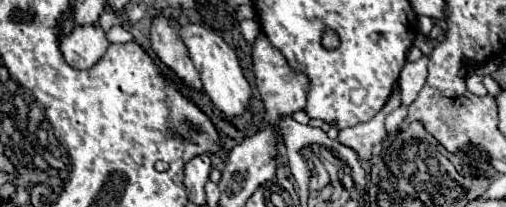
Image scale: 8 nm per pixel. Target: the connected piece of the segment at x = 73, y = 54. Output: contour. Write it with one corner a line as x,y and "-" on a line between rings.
86,25
86,27
76,27
68,37
64,37
60,43
60,51
70,67
90,69
94,63
98,63
108,45
110,43
106,41
102,29

